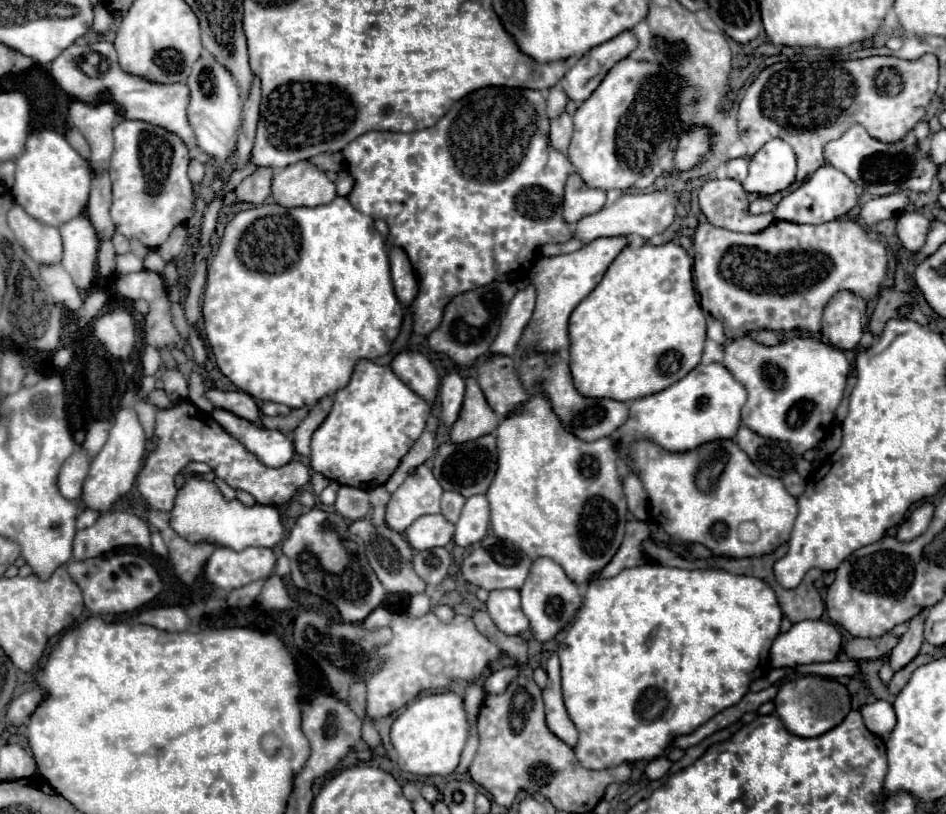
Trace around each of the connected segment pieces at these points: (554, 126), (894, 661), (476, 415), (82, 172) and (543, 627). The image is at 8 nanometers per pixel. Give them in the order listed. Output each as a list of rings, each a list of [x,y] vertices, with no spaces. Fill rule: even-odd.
[[[564,111],[562,115],[558,115],[558,119],[550,121],[550,143],[558,151],[566,153],[570,139],[572,139],[572,117]]]
[[[920,611],[918,615],[914,615],[914,619],[908,621],[908,631],[900,637],[898,645],[890,653],[890,665],[894,671],[902,669],[918,655],[920,645],[924,641],[924,619],[926,611]]]
[[[466,379],[466,395],[456,423],[450,427],[452,443],[466,443],[492,433],[498,427],[498,415],[490,409],[476,379]]]
[[[42,129],[28,135],[26,147],[16,159],[16,183],[12,187],[12,197],[34,219],[58,227],[84,211],[90,195],[90,179],[90,163],[68,145],[66,137],[52,129]]]
[[[546,557],[532,561],[530,575],[526,577],[526,583],[520,589],[520,597],[522,597],[522,611],[530,619],[530,629],[538,641],[550,641],[560,629],[566,627],[568,621],[574,619],[576,611],[582,605],[578,587],[566,577],[564,569],[558,563]]]

